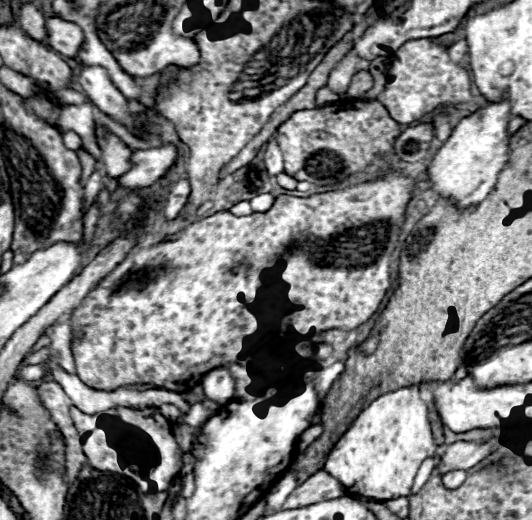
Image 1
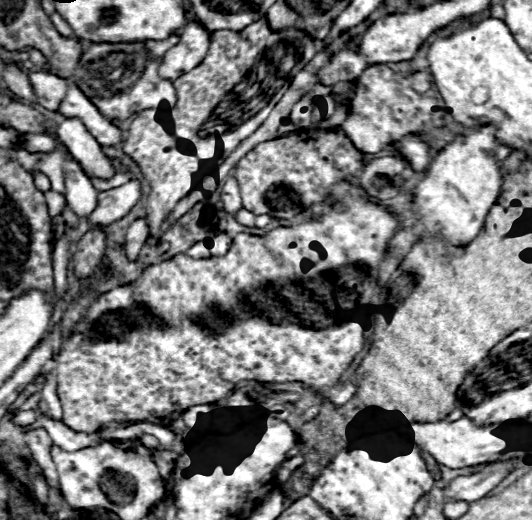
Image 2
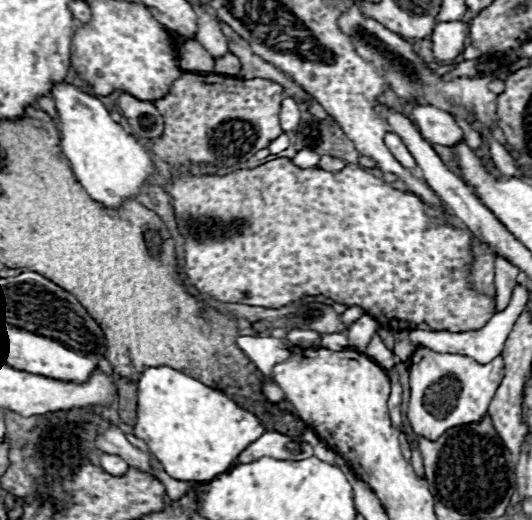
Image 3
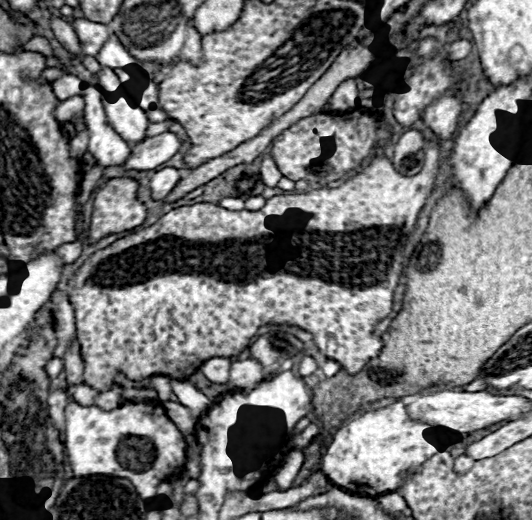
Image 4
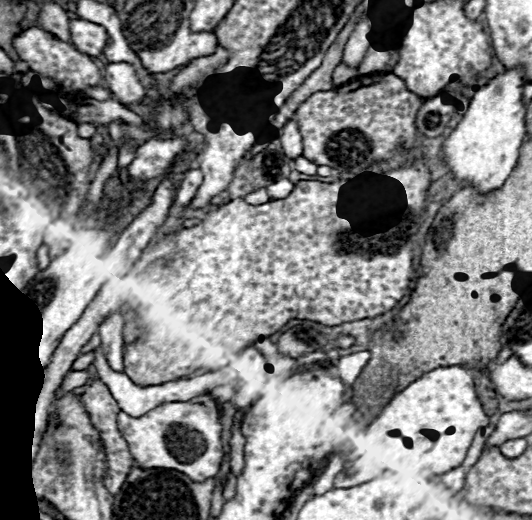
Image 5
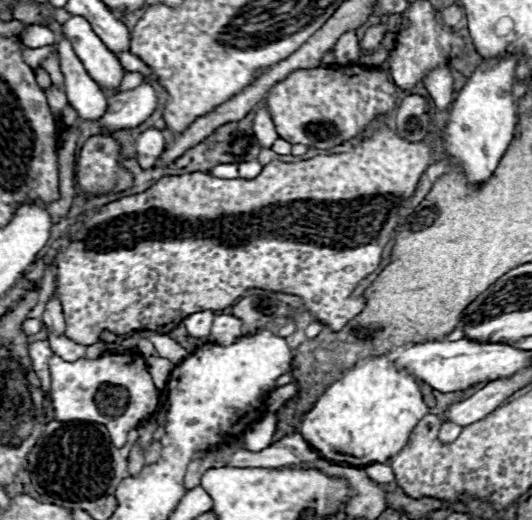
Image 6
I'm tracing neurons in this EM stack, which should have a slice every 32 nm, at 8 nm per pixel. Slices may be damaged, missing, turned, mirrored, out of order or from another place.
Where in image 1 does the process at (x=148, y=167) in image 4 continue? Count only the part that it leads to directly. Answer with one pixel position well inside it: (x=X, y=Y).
(x=148, y=166)

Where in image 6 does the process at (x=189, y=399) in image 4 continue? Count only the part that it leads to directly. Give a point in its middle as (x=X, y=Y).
(x=169, y=349)

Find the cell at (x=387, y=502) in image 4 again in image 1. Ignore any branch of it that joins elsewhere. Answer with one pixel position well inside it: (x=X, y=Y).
(x=400, y=507)

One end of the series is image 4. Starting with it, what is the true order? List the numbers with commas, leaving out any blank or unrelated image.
4, 6, 2, 1, 5, 3

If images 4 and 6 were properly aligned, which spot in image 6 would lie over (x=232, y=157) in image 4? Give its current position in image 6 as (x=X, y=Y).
(x=220, y=115)

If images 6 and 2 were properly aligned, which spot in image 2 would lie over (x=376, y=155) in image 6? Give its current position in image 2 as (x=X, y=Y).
(x=340, y=218)

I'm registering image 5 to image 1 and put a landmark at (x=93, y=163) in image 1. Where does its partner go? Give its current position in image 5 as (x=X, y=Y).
(x=106, y=150)

